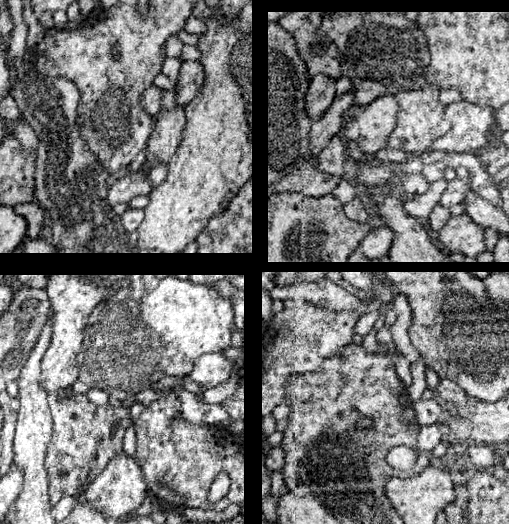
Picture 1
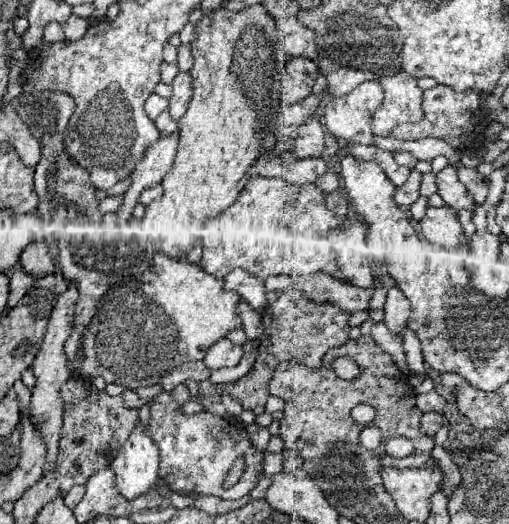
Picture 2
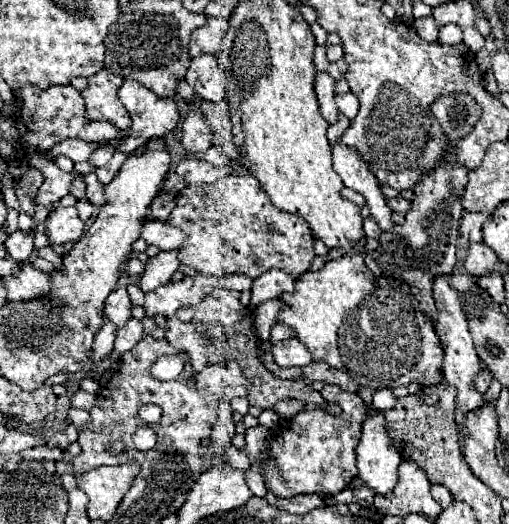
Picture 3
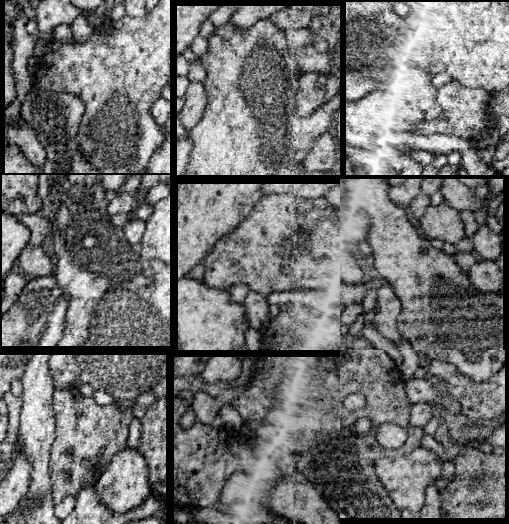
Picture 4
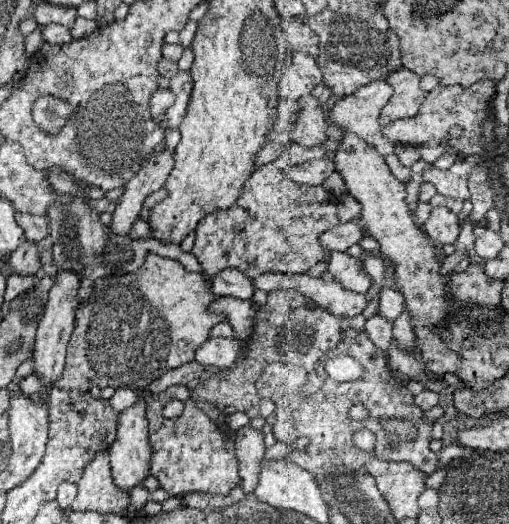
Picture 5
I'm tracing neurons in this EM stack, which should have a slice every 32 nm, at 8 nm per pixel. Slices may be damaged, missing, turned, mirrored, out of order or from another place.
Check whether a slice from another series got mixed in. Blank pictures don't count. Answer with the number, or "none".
none

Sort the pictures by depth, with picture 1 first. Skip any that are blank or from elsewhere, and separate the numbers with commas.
1, 4, 2, 3, 5

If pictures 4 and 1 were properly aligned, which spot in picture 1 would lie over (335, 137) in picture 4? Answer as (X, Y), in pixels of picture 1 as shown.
(343, 138)

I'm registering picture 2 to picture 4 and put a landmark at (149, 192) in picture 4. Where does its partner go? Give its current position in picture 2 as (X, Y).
(144, 190)

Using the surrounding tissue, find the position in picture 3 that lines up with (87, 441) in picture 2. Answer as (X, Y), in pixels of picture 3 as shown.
(426, 441)

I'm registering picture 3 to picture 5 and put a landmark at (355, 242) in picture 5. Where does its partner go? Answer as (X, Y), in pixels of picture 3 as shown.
(153, 242)

